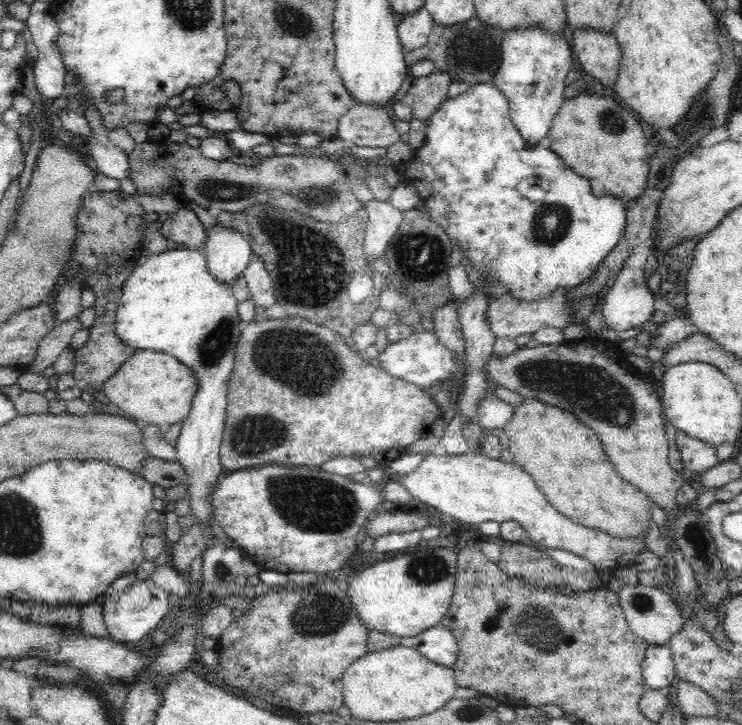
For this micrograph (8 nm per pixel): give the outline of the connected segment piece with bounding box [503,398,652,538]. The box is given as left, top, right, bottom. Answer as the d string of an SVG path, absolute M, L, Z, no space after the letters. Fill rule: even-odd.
M525 398L524 402L513 410L513 415L503 426L503 430L509 440L509 450L513 454L513 462L530 474L532 480L536 483L536 486L543 492L546 500L548 500L548 503L552 504L552 507L556 508L556 510L563 513L565 517L576 521L576 523L580 525L584 525L585 528L608 532L609 536L616 538L636 538L636 536L640 536L640 533L648 533L651 528L650 522L652 521L652 503L649 498L644 493L639 492L639 489L636 489L634 485L625 481L616 472L615 466L606 454L605 448L596 432L591 428L588 428L588 425L582 424L571 412L568 412L566 409L556 408L554 405L544 403L544 401Z

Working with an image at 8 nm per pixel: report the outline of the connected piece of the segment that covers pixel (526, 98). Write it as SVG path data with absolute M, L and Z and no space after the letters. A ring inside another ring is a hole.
M518 27L506 31L501 38L500 67L492 83L506 97L509 114L516 129L525 142L534 150L540 148L546 138L556 114L560 111L561 100L566 90L565 80L573 70L572 52L565 37L538 27Z

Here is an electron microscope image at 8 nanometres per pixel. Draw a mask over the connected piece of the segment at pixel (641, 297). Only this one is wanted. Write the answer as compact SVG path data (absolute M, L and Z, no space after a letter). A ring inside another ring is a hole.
M622 267L612 286L607 289L604 302L601 305L604 324L616 334L641 327L646 320L652 318L654 298L652 291L647 287L643 269Z

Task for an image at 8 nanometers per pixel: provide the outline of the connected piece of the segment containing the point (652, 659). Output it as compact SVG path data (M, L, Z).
M649 644L641 664L644 685L650 690L671 690L675 684L674 661L669 644Z

